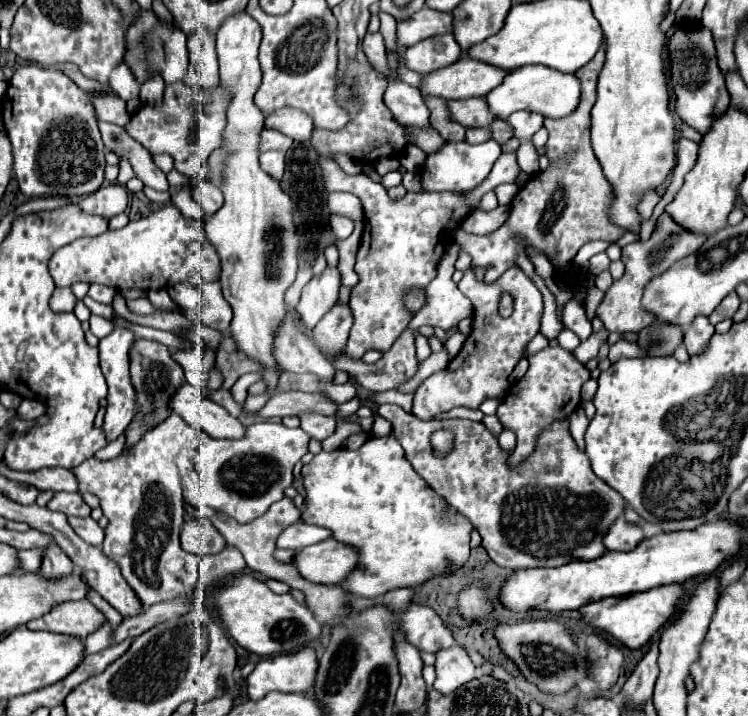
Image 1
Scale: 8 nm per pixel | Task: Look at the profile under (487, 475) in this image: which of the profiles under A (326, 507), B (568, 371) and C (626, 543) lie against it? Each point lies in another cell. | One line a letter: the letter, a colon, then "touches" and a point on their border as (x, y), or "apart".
A: touches (416, 472)
B: touches (534, 444)
C: touches (607, 532)

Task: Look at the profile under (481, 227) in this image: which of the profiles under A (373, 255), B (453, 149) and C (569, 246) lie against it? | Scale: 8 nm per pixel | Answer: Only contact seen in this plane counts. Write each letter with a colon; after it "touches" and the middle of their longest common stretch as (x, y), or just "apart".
A: touches (466, 216)
B: apart
C: touches (487, 233)

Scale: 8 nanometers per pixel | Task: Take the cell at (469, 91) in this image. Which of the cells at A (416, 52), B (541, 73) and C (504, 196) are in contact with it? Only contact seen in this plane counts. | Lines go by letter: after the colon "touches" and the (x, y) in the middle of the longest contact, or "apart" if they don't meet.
A: touches (443, 66)
B: touches (497, 85)
C: apart

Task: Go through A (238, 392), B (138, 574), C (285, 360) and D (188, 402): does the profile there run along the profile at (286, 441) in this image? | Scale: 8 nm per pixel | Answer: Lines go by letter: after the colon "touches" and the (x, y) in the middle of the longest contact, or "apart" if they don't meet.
A: apart
B: touches (180, 482)
C: apart
D: touches (223, 438)

